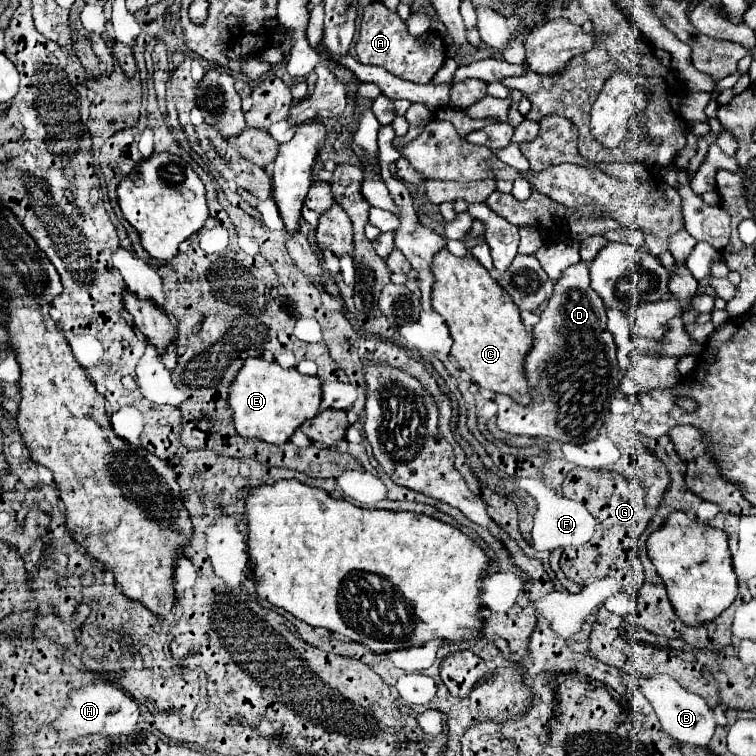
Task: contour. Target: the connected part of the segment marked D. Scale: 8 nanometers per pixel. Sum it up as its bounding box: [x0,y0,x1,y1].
[495,261,619,443]

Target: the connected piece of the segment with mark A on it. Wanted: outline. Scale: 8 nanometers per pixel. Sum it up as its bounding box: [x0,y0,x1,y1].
[355,1,445,83]

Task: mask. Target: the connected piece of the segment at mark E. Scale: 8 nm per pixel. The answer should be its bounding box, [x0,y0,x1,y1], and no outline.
[229,357,321,445]

